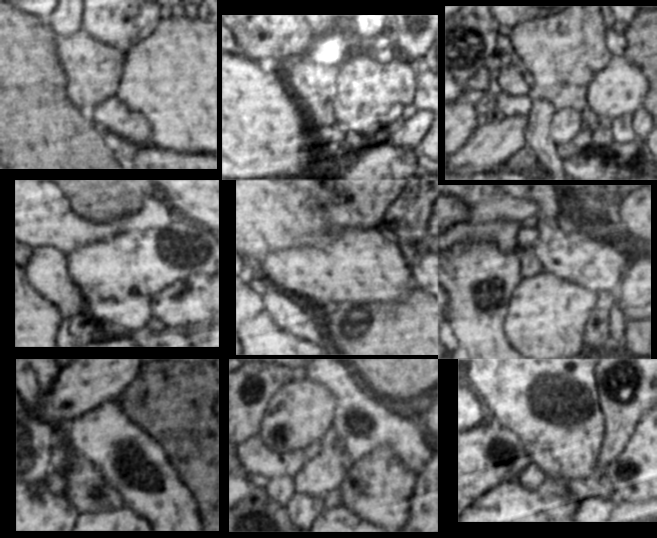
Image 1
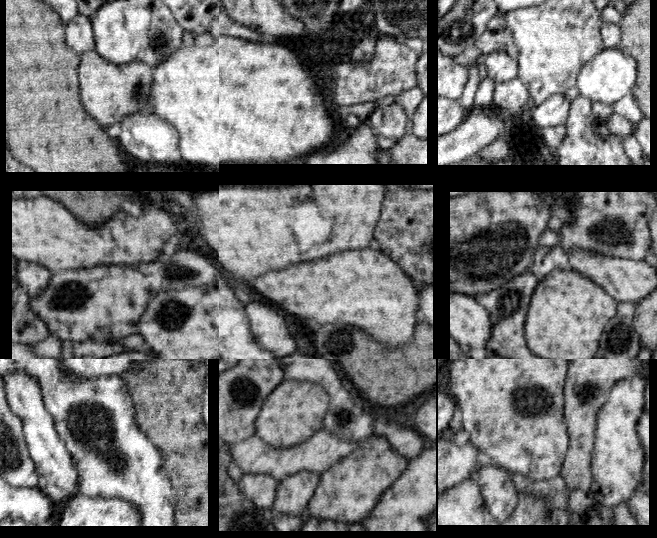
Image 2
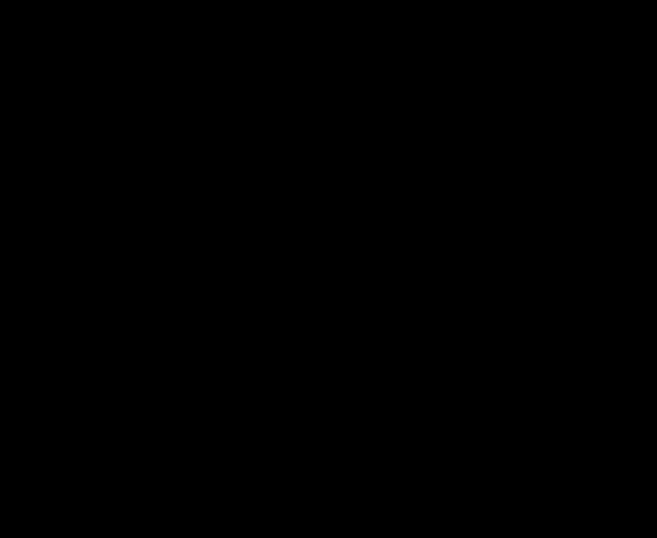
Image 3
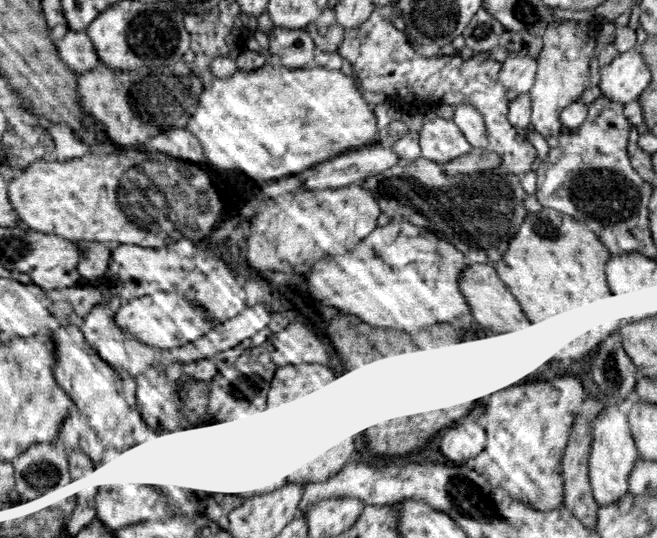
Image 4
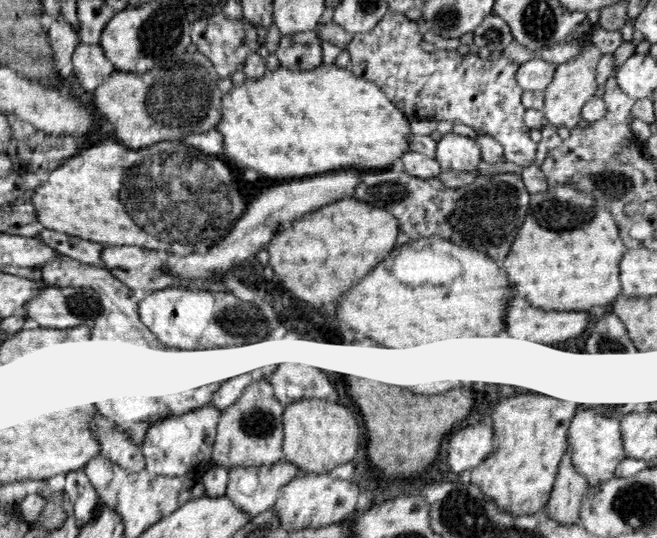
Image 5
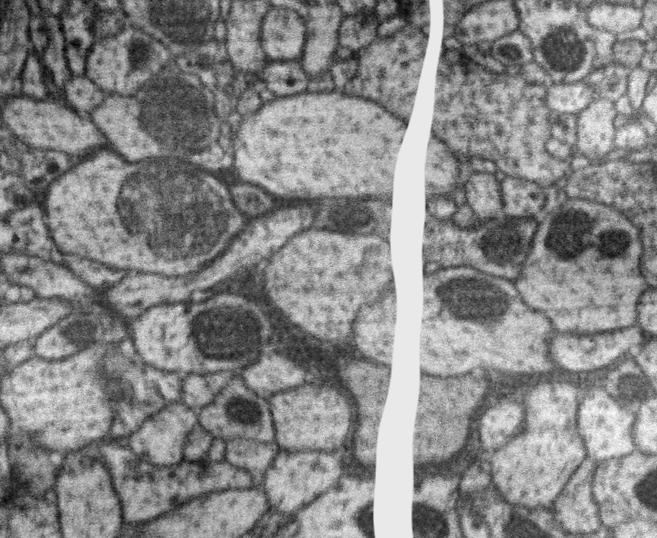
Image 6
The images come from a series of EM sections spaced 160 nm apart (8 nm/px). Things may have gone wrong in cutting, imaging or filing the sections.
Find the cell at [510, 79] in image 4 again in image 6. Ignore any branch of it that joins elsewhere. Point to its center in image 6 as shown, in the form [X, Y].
[573, 98]

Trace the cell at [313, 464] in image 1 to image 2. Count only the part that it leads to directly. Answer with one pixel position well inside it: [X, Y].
[294, 493]

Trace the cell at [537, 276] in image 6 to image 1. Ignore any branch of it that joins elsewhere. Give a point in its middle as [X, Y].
[546, 319]

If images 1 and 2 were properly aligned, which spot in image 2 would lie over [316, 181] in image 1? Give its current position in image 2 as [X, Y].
[295, 190]

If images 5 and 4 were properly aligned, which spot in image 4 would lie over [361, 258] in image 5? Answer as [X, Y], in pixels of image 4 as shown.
[352, 246]

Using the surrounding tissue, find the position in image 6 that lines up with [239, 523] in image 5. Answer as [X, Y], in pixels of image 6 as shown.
[234, 510]

